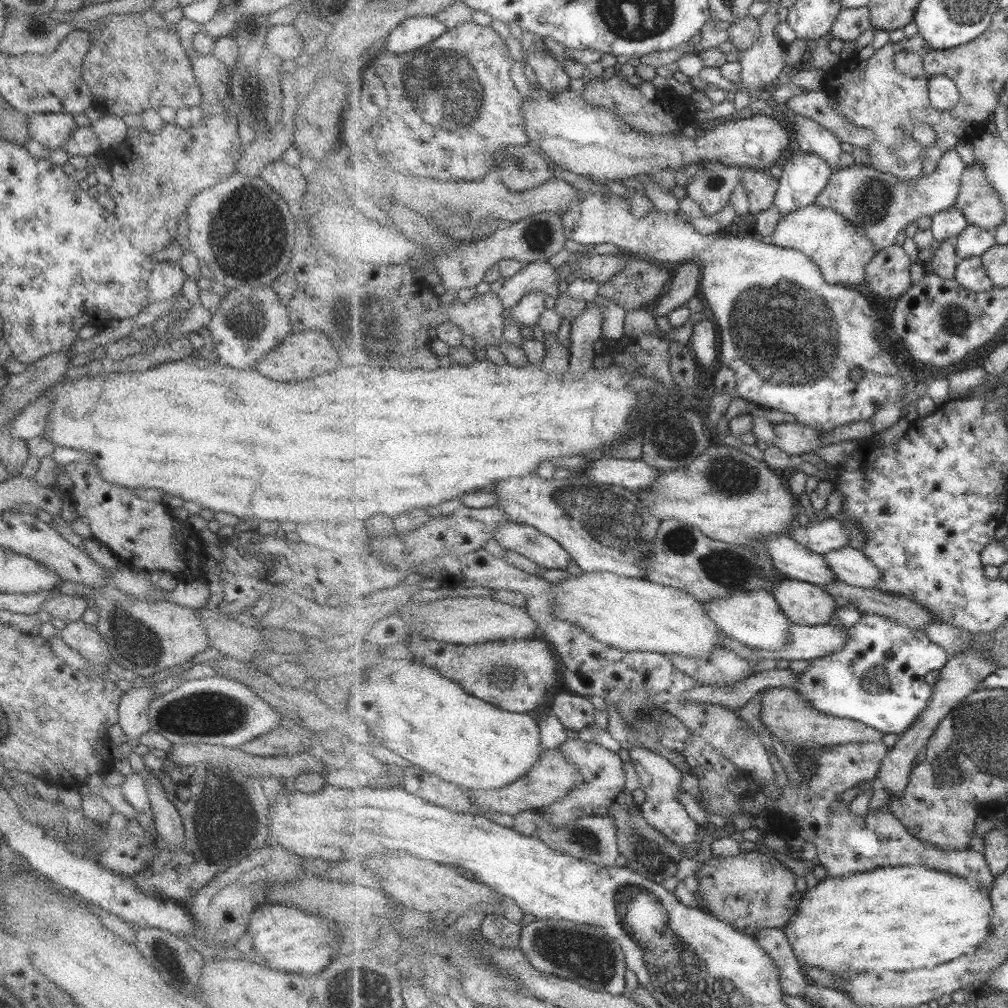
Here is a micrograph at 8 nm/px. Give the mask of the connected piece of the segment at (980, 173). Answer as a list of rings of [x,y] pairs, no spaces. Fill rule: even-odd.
[[[973,162],[966,168],[962,178],[962,190],[960,191],[956,208],[967,217],[969,225],[977,225],[981,228],[993,232],[1001,224],[1006,222],[1007,207],[1003,203],[999,192],[991,186],[990,179],[987,178],[981,163]]]

